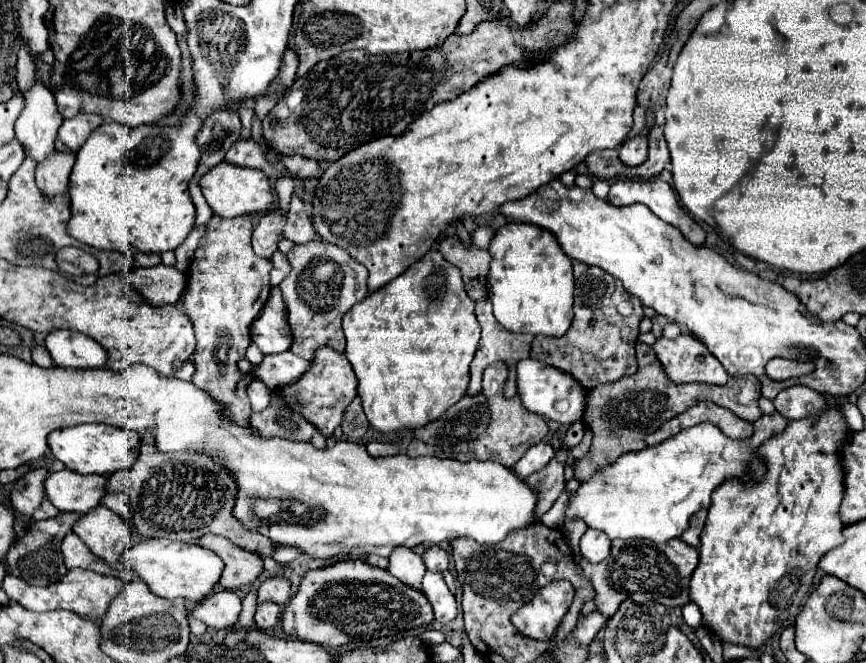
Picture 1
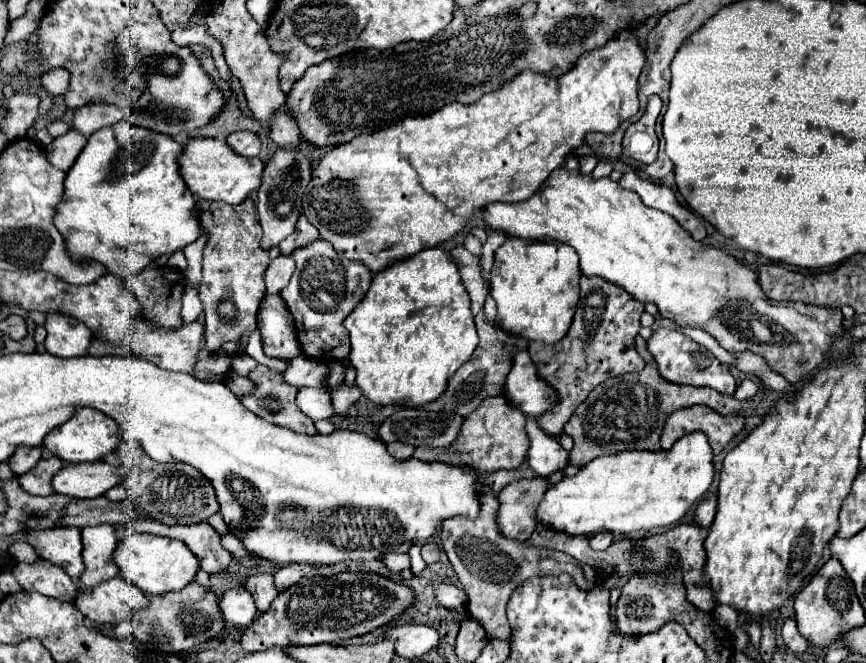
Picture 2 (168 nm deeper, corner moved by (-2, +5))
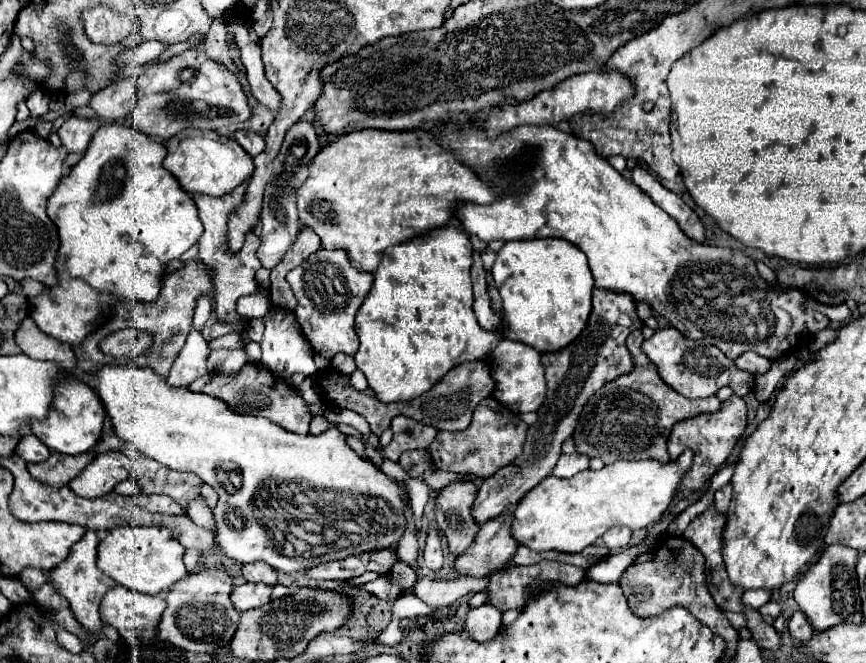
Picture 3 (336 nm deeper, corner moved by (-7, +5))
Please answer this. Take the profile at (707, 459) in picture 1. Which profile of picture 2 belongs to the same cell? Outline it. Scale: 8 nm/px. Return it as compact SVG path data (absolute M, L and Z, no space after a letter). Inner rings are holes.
M702 431L688 433L680 437L668 451L638 451L624 449L614 455L604 455L592 459L574 477L564 477L560 483L550 485L538 505L538 521L554 527L556 531L566 531L570 535L594 535L600 531L610 533L634 533L650 529L668 529L678 525L688 509L710 489L714 481L714 451Z

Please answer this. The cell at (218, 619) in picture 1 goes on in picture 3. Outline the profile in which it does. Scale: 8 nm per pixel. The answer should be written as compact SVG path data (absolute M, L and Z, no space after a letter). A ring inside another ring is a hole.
M243 583L233 589L231 601L233 601L235 609L239 613L243 613L253 607L261 607L261 605L269 603L271 591L273 591L273 585L267 585L267 583Z

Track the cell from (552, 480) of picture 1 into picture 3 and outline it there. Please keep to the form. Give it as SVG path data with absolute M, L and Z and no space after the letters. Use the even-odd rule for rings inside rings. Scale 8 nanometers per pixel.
M501 515L487 521L479 529L475 543L471 543L471 551L465 551L455 559L457 573L469 577L489 577L491 573L497 573L491 571L491 567L503 567L503 563L507 563L517 551L517 543L509 529L511 515Z

